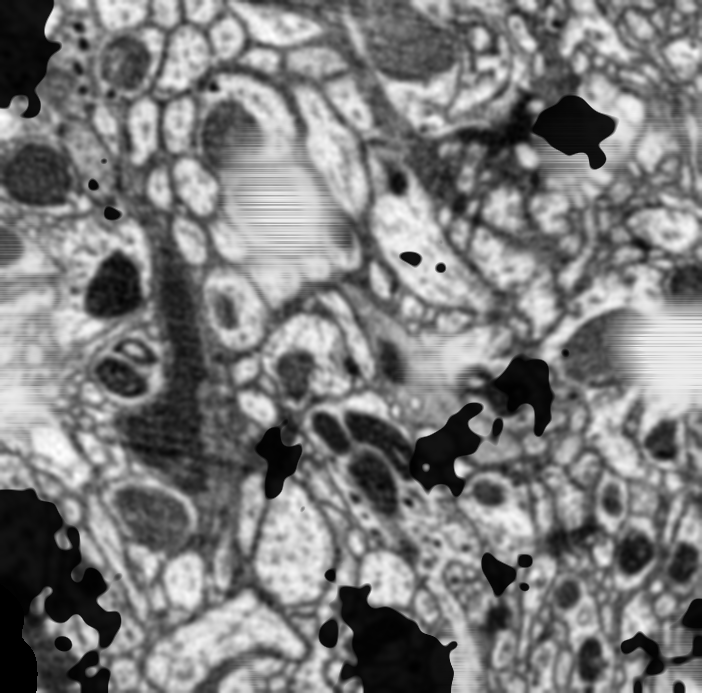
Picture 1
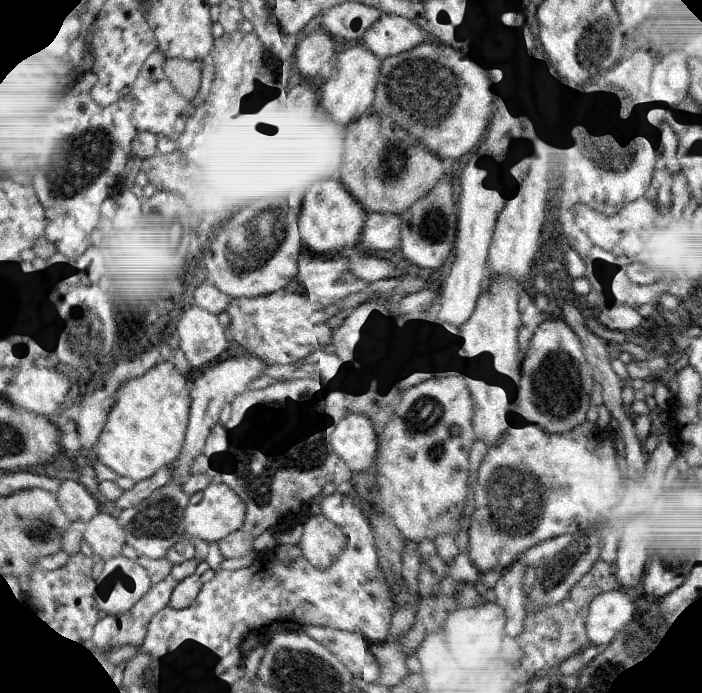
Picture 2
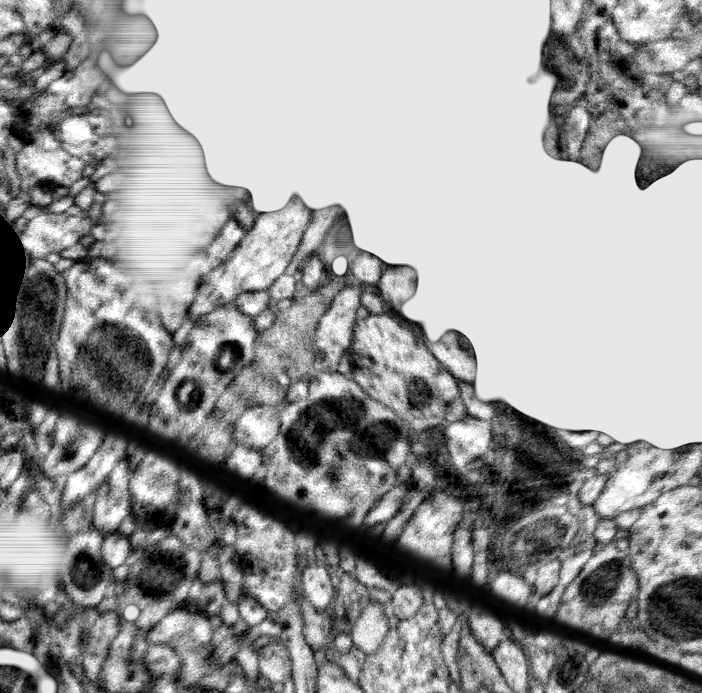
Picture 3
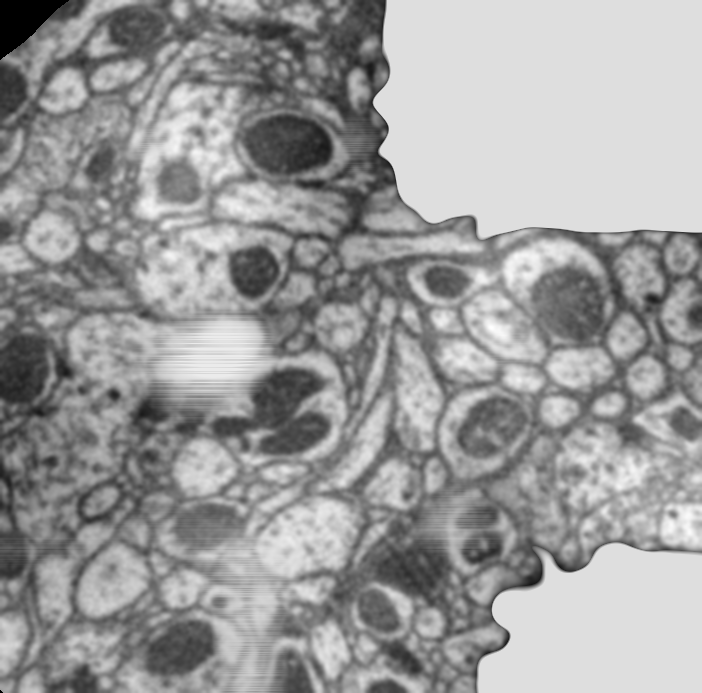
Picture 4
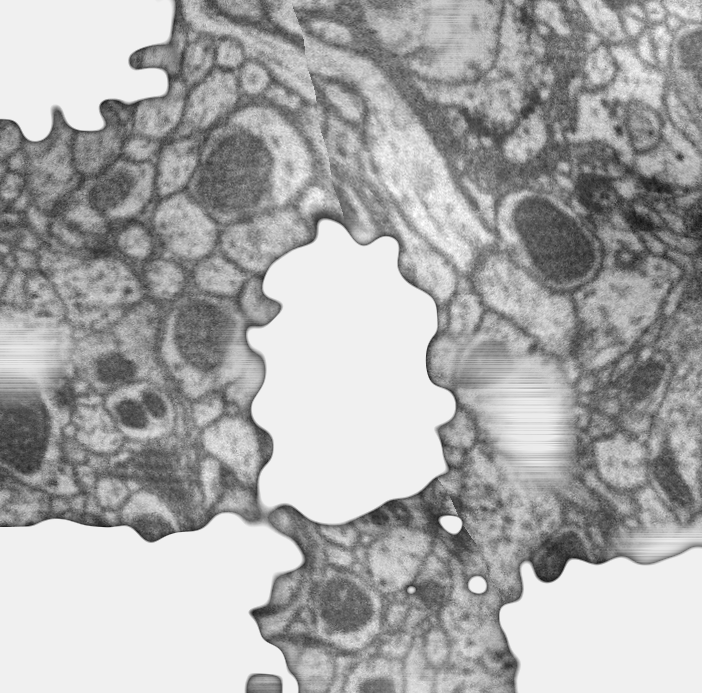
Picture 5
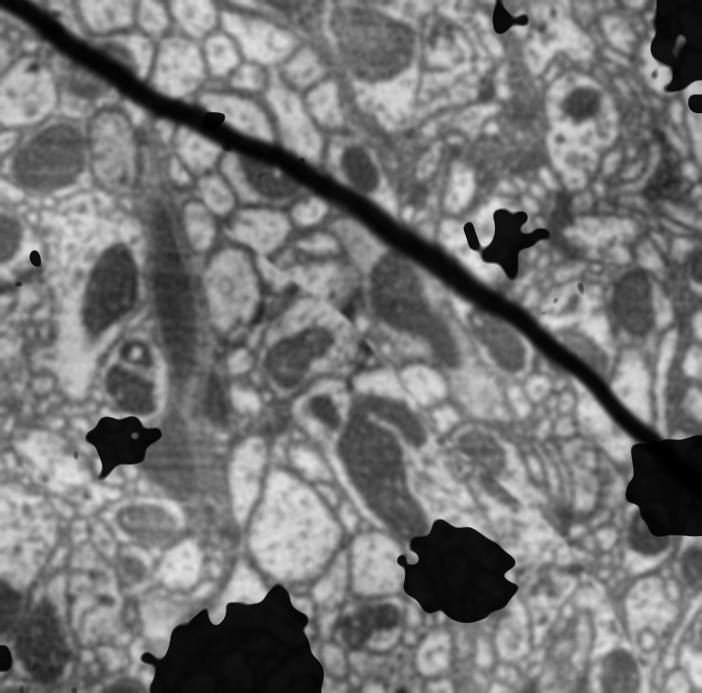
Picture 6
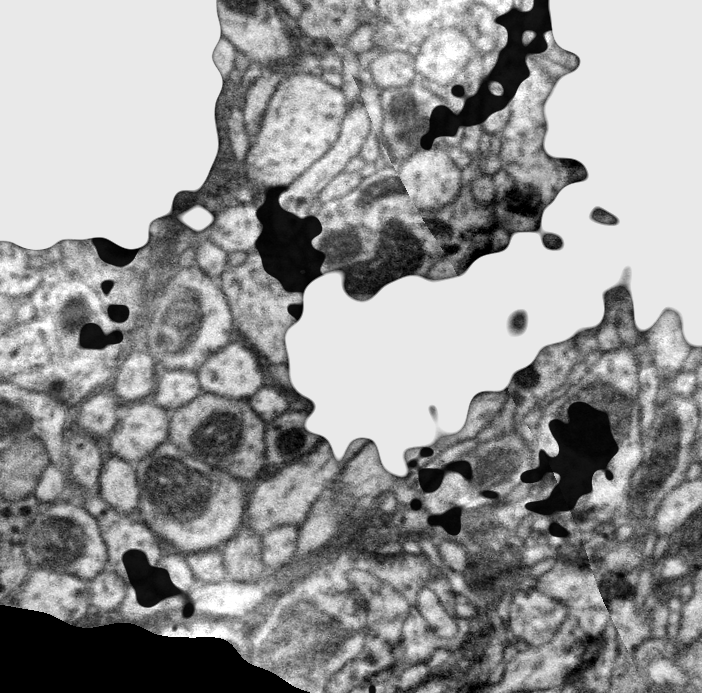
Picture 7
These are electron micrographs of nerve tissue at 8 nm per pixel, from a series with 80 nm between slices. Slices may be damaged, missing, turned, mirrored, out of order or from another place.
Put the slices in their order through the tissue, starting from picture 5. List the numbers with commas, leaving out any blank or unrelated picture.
5, 4, 2, 7, 3, 1, 6

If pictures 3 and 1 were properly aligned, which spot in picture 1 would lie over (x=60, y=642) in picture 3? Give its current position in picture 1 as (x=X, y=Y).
(x=642, y=624)

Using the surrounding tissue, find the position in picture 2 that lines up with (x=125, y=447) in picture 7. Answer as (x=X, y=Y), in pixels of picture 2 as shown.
(x=365, y=60)

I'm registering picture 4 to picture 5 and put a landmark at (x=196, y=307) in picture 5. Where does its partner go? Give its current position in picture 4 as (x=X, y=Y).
(x=517, y=414)

